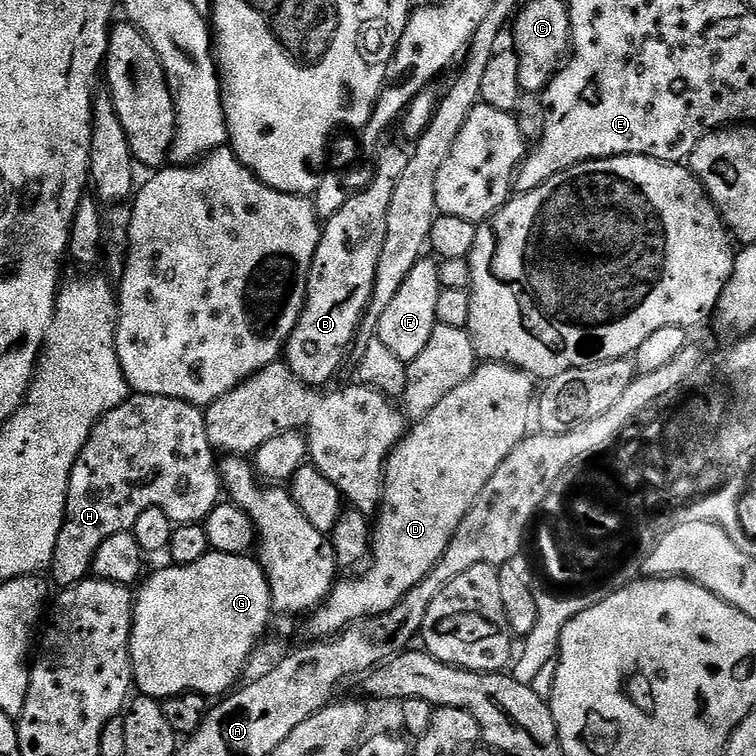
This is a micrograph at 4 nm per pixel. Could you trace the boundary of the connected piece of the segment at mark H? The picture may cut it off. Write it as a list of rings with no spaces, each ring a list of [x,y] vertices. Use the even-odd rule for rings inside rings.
[[[132,394],[122,406],[110,410],[93,426],[86,446],[82,446],[72,467],[64,525],[58,534],[58,542],[54,542],[50,575],[51,583],[56,583],[57,589],[63,590],[89,579],[98,546],[102,546],[106,538],[114,538],[114,534],[130,532],[134,522],[138,522],[138,517],[146,514],[146,510],[160,508],[172,519],[173,525],[203,524],[210,510],[221,503],[218,453],[210,446],[204,413],[205,409],[178,398]]]

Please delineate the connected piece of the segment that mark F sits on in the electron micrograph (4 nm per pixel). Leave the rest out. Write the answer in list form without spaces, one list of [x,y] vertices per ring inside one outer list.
[[[421,257],[410,272],[406,282],[398,290],[394,301],[386,306],[386,311],[379,319],[379,330],[376,337],[400,361],[407,364],[422,352],[430,340],[430,335],[437,326],[438,294],[440,293],[440,269],[435,259]]]

